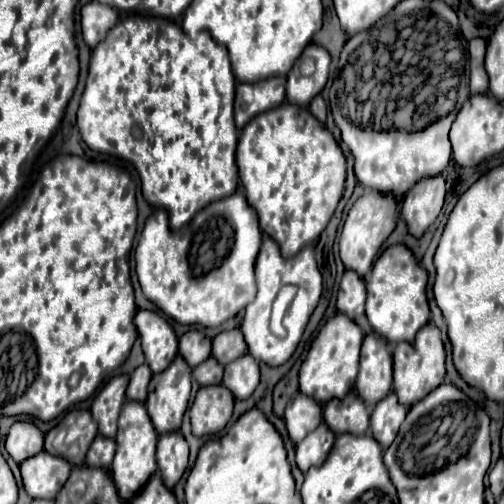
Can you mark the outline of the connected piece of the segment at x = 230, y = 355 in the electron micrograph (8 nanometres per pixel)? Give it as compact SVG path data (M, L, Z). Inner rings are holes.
M238 328L230 330L230 332L220 332L214 340L212 340L212 356L216 360L220 360L222 366L230 364L232 360L244 356L248 350L244 336Z

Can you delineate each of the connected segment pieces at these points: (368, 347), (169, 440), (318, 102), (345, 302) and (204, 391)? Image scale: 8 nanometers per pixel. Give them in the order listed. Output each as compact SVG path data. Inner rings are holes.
M370 334L362 344L356 394L366 406L374 408L388 392L392 392L392 354L384 340Z
M176 432L176 436L160 436L156 460L164 486L174 490L176 482L182 478L188 466L188 442L184 436L180 432Z
M316 96L314 100L312 100L312 104L308 106L308 110L312 112L312 116L320 122L320 124L324 124L326 122L326 116L328 116L328 108L326 108L326 104L324 104L324 100L322 100L322 96Z
M346 270L340 288L338 288L338 310L348 318L360 322L364 320L364 302L366 302L366 284L356 272Z
M204 386L198 390L194 404L190 408L190 422L194 436L210 436L218 434L226 428L232 418L234 396L228 388L220 386Z

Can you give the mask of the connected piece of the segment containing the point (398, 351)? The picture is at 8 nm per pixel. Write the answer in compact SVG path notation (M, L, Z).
M434 324L424 326L414 344L396 344L394 348L394 392L404 406L414 406L434 388L438 388L446 376L446 352L440 338L440 330Z

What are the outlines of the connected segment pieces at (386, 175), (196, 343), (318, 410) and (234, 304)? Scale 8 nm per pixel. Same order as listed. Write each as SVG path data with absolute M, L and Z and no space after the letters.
M335 104L331 106L331 111L336 126L342 132L342 140L348 144L354 156L354 172L364 188L372 188L382 194L394 192L394 196L404 196L416 182L428 176L438 176L450 164L452 148L448 130L457 112L452 112L452 116L444 116L444 120L438 120L438 124L432 124L432 128L420 132L360 132L360 128L352 128L352 124L344 120Z
M190 330L180 338L180 356L190 368L196 368L210 358L210 338L200 330Z
M296 394L286 406L286 428L294 444L302 442L322 422L322 406L304 394Z
M240 192L200 210L180 232L168 228L168 214L156 210L144 224L136 248L136 276L144 296L184 326L216 328L242 312L256 296L254 264L262 232L256 212Z

